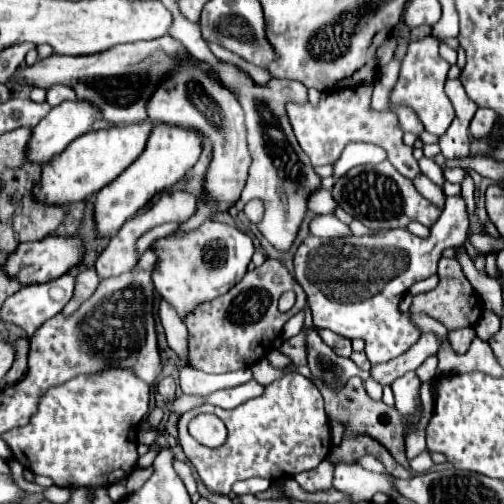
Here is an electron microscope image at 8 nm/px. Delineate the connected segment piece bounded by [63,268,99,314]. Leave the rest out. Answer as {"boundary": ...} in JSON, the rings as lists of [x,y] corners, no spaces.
{"boundary":[[[85,268],[83,272],[77,274],[75,278],[75,294],[69,300],[69,304],[63,308],[63,314],[71,314],[83,300],[89,298],[89,294],[99,286],[99,276],[95,268]]]}

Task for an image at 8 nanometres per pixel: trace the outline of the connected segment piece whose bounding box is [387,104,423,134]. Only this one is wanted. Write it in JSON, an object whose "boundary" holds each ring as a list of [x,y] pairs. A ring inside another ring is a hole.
{"boundary":[[[389,104],[387,108],[399,114],[399,122],[401,122],[403,132],[413,132],[413,134],[423,132],[423,124],[419,122],[419,118],[417,118],[417,114],[413,110],[407,110],[407,106],[393,106],[393,104]]]}

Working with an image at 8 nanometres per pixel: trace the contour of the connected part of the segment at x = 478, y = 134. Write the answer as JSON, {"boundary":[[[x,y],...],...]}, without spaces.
{"boundary":[[[479,108],[471,120],[471,136],[475,140],[485,140],[497,122],[497,114],[491,108]]]}

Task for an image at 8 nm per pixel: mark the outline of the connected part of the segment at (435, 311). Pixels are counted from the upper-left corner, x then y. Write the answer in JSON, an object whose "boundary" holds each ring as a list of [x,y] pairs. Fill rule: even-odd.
{"boundary":[[[443,256],[439,260],[439,284],[437,284],[437,288],[433,288],[425,294],[413,296],[409,312],[423,312],[423,314],[439,320],[441,324],[445,324],[447,330],[459,330],[459,328],[475,326],[475,322],[481,318],[483,308],[479,304],[479,298],[477,298],[471,282],[465,278],[457,258],[445,258]]]}

